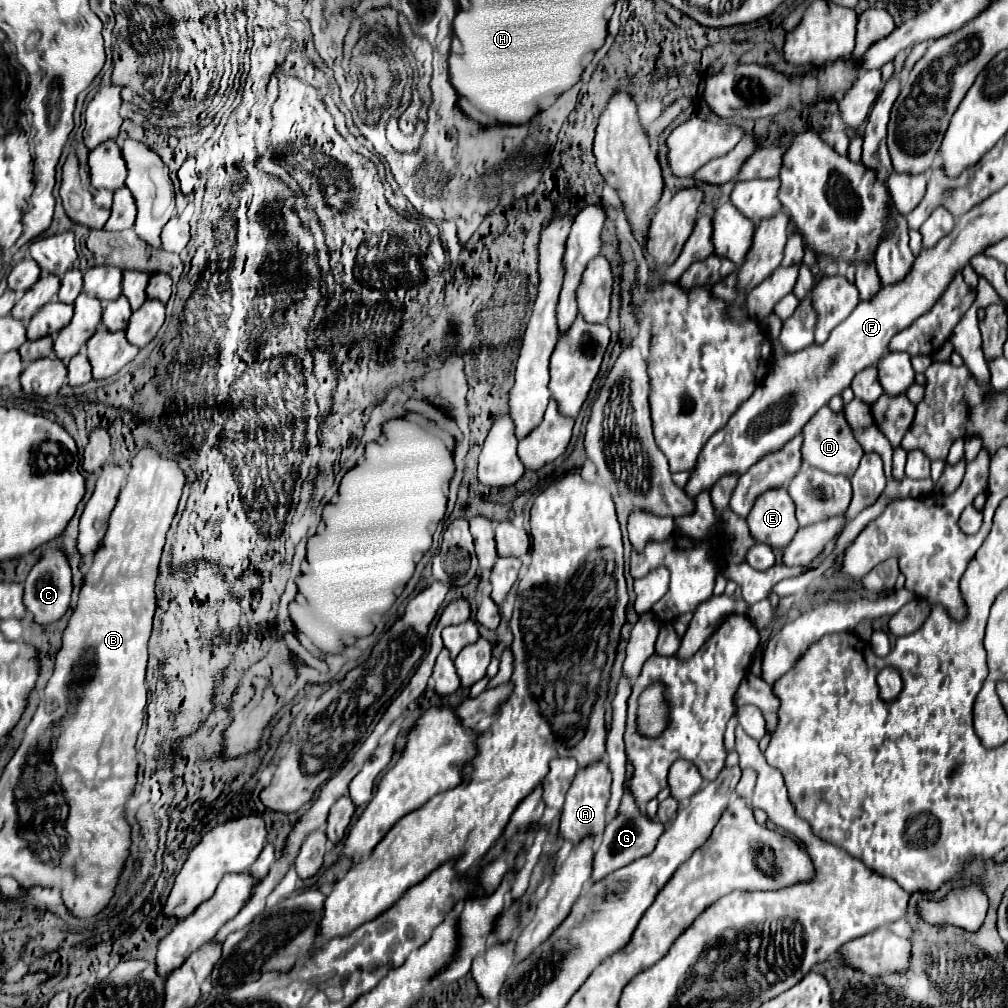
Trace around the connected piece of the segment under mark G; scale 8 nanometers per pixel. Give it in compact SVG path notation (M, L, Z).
M624 792L620 816L606 824L602 842L600 842L600 846L598 846L598 850L596 850L596 854L594 854L592 882L598 882L598 880L602 880L604 876L616 872L618 868L622 868L622 866L638 860L640 856L646 856L648 852L652 852L652 848L656 846L656 840L660 838L662 832L664 832L664 826L662 826L658 820L650 820L648 816L644 816L644 814L632 804L630 792Z

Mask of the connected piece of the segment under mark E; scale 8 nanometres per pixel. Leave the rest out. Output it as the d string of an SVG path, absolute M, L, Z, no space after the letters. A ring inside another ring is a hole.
M782 486L760 494L752 512L746 516L746 522L756 542L772 548L786 548L798 530L794 502L788 496L788 490Z

